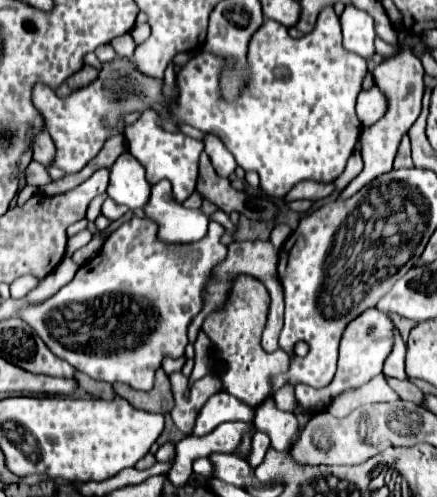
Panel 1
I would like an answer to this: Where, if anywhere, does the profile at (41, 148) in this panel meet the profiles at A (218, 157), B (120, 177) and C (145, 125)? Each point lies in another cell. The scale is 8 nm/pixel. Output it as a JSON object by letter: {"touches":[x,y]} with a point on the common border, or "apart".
{"A":"apart","B":"apart","C":"apart"}

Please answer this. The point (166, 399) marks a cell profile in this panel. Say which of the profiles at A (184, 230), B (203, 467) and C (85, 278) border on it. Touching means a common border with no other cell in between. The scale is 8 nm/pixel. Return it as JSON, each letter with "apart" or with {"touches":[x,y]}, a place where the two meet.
{"A":"apart","B":"apart","C":{"touches":[137,389]}}

